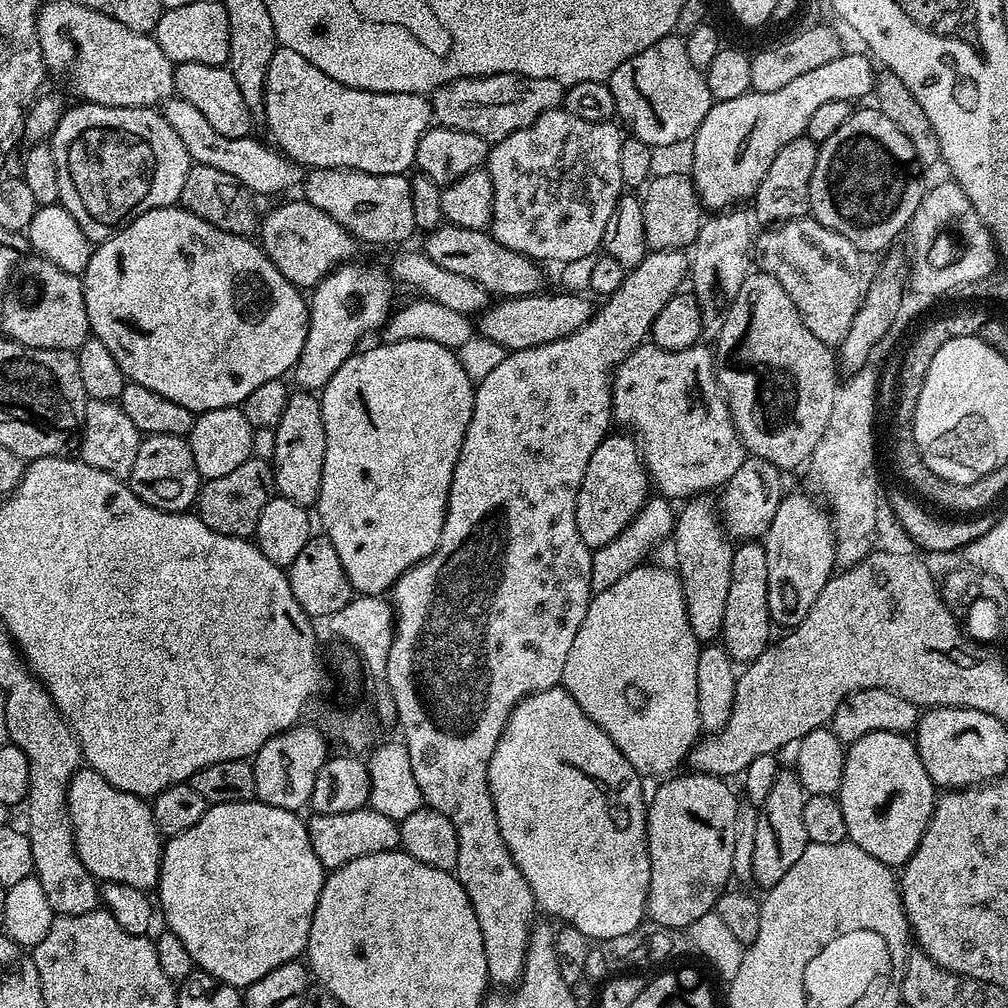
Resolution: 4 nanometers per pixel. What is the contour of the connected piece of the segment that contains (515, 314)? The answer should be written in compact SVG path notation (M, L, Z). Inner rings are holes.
M559 294L560 296L514 296L489 303L478 316L478 332L481 337L496 342L508 352L517 352L523 348L533 348L536 344L545 344L561 340L574 334L588 323L594 315L594 305L580 294Z

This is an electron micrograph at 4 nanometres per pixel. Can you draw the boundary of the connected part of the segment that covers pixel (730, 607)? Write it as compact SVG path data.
M740 542L732 553L730 591L726 594L726 614L722 618L722 647L737 665L747 666L756 660L773 639L772 615L768 609L768 567L766 550L760 542Z

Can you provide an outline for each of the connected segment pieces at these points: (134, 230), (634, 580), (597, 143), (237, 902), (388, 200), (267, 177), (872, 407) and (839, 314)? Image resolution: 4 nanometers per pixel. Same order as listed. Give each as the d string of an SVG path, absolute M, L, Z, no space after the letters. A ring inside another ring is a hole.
M155 208L138 218L134 218L118 234L108 240L99 241L92 249L92 257L86 266L82 277L84 282L84 297L86 298L86 314L90 318L91 335L101 340L106 350L114 354L114 362L124 372L131 383L146 386L146 390L154 390L154 394L162 394L162 398L170 398L170 402L178 402L178 406L186 406L194 414L218 410L219 408L234 408L243 405L244 399L258 386L271 380L278 380L295 369L298 358L306 346L308 333L308 304L302 297L301 289L291 284L270 262L259 243L246 236L226 234L210 222L202 222L194 214L184 208Z
M650 563L640 564L608 590L593 595L586 618L582 618L582 626L578 626L578 634L574 634L574 643L570 645L562 687L622 750L626 762L634 766L641 778L664 778L687 761L702 732L698 718L698 654L702 644L690 630L679 575L671 567L655 568Z
M563 107L551 108L530 126L514 130L514 134L491 145L486 161L486 171L494 186L490 235L510 251L531 256L537 262L558 260L563 265L595 253L603 245L606 222L610 222L610 214L614 214L625 191L618 166L622 139L619 127L612 120L586 122L574 118Z
M257 799L226 802L208 807L202 814L202 818L198 818L198 822L190 826L190 830L177 836L167 837L160 853L160 881L156 883L154 889L158 897L158 912L159 915L160 912L164 915L164 920L168 923L167 931L176 935L183 946L186 946L193 965L199 971L205 972L207 976L212 976L215 980L221 980L224 984L243 990L249 988L254 982L258 982L262 974L270 974L270 970L296 960L299 952L301 955L307 949L310 922L314 914L314 906L318 902L318 894L324 885L326 869L322 866L322 862L318 862L318 854L314 854L314 846L310 846L307 823L303 819L299 820L300 818L297 813L264 804Z
M314 168L304 180L303 199L328 214L357 241L400 244L417 231L414 222L412 181L401 174L366 174L353 168Z
M169 98L162 105L162 114L166 122L170 122L174 134L182 138L182 146L186 146L195 163L215 166L217 170L226 170L226 174L234 174L234 178L238 178L238 182L245 184L253 194L284 192L295 182L298 168L287 156L275 147L267 148L266 145L259 144L252 136L226 138L223 134L218 134L218 130L214 130L214 126L210 126L210 122L202 118L200 111L190 106L190 102Z
M865 366L851 373L847 379L836 389L834 410L830 410L826 434L822 434L822 442L818 442L812 459L806 465L813 486L820 491L819 499L831 515L832 532L836 536L836 562L840 566L862 562L873 551L872 539L876 536L876 523L880 520L880 504L882 508L880 480L876 477L876 372L872 366Z
M811 218L788 220L784 224L768 226L764 233L754 240L754 256L759 267L770 273L778 282L782 282L782 290L790 294L790 302L798 310L806 330L818 338L818 342L829 346L838 346L850 334L850 326L854 322L854 314L858 314L860 304L866 291L866 276L864 280L864 260L860 249L855 248L850 238L842 238L834 230L822 226Z

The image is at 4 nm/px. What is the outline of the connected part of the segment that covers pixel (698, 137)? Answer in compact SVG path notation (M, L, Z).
M844 52L834 58L834 62L826 62L810 70L810 74L794 78L794 82L782 86L782 90L749 90L742 98L715 101L690 141L690 175L701 205L712 208L708 210L728 210L743 205L740 204L743 200L751 201L778 150L782 150L786 142L807 133L810 117L818 106L835 100L860 102L867 92L869 95L873 91L877 73L872 72L871 63L867 55Z

